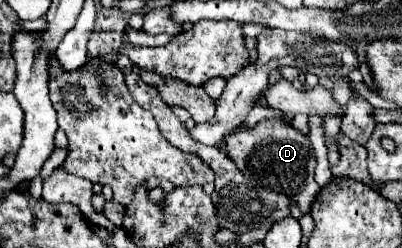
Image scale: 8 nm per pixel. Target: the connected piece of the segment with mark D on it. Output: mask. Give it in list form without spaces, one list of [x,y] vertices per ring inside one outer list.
[[[264,119],[256,127],[238,129],[236,133],[224,137],[224,145],[230,161],[234,161],[244,175],[254,177],[254,185],[258,185],[258,189],[284,193],[288,197],[288,205],[295,201],[304,215],[310,213],[314,197],[320,191],[320,185],[314,181],[314,149],[310,139],[296,131],[286,119]]]

